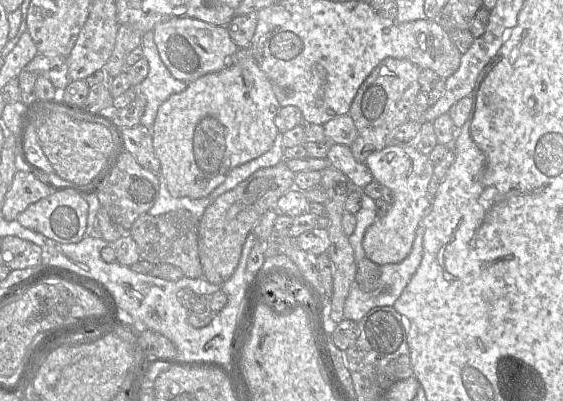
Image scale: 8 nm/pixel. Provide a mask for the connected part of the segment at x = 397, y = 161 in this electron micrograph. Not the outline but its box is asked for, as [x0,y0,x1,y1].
[362,146,434,266]

